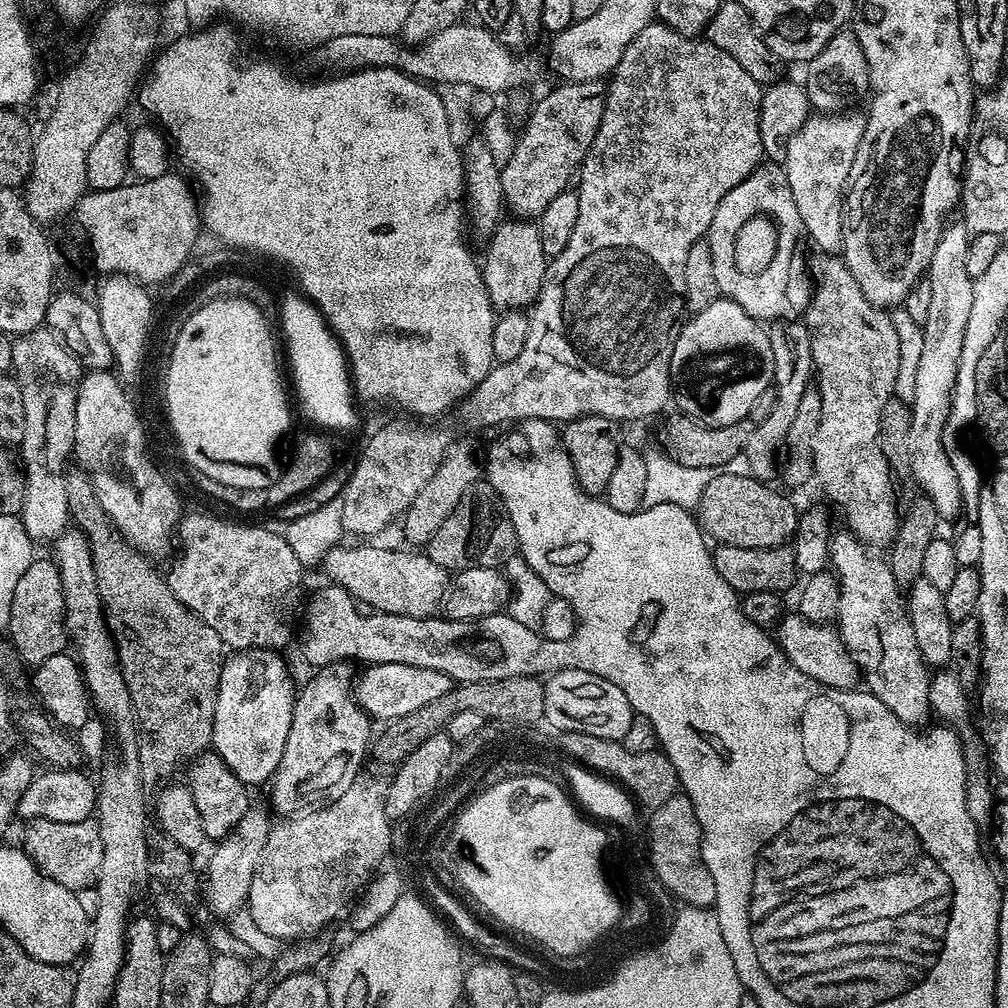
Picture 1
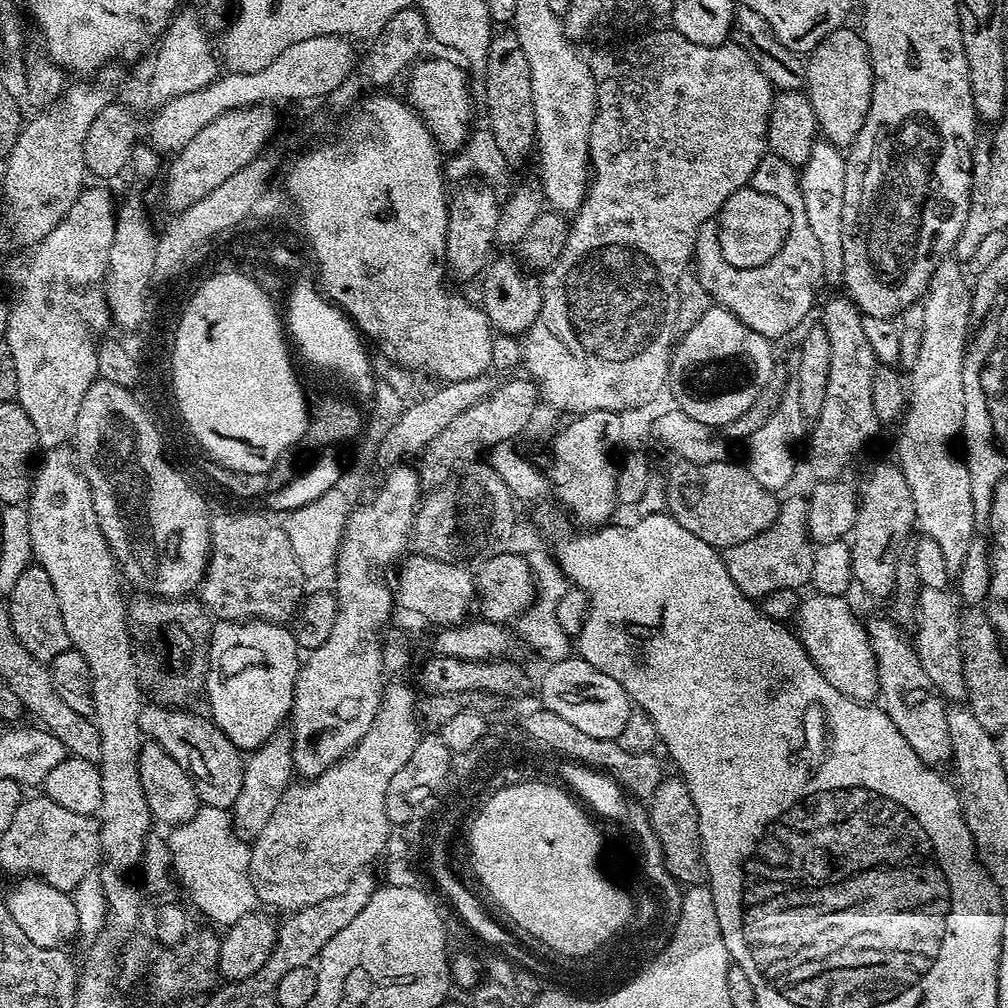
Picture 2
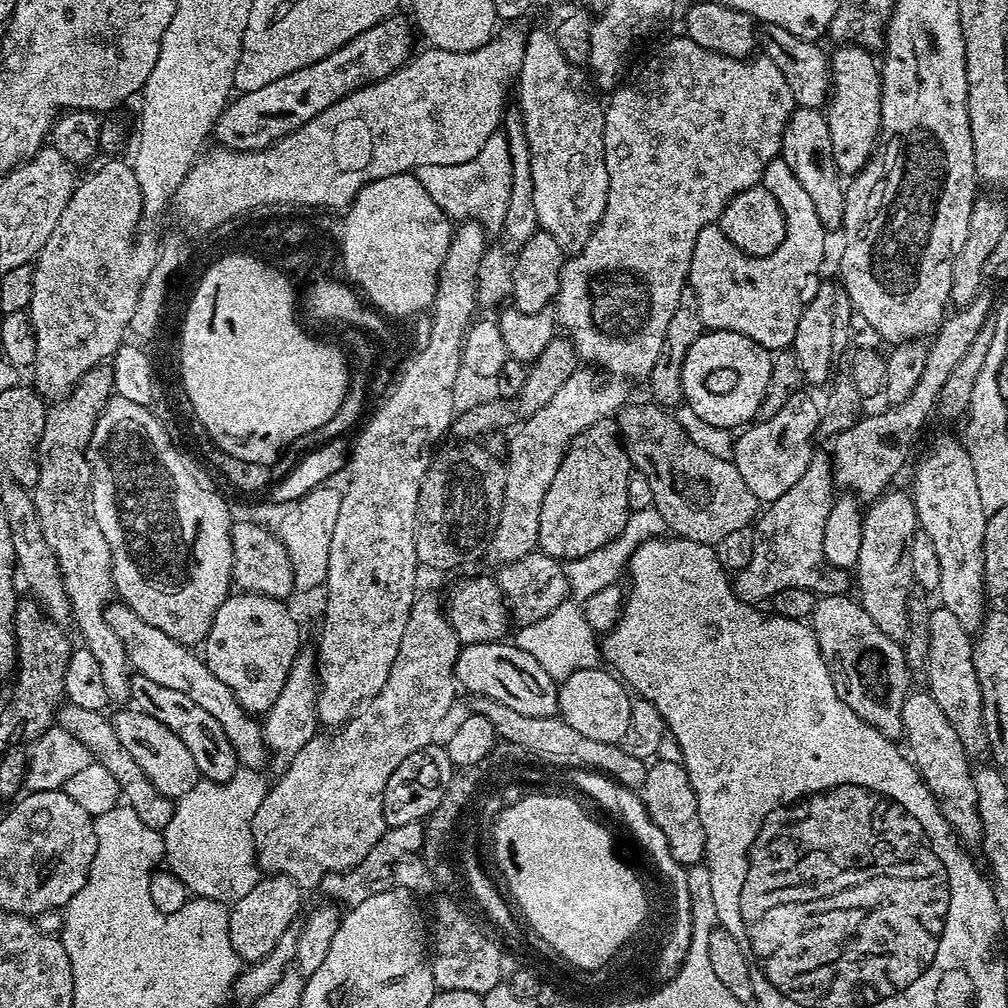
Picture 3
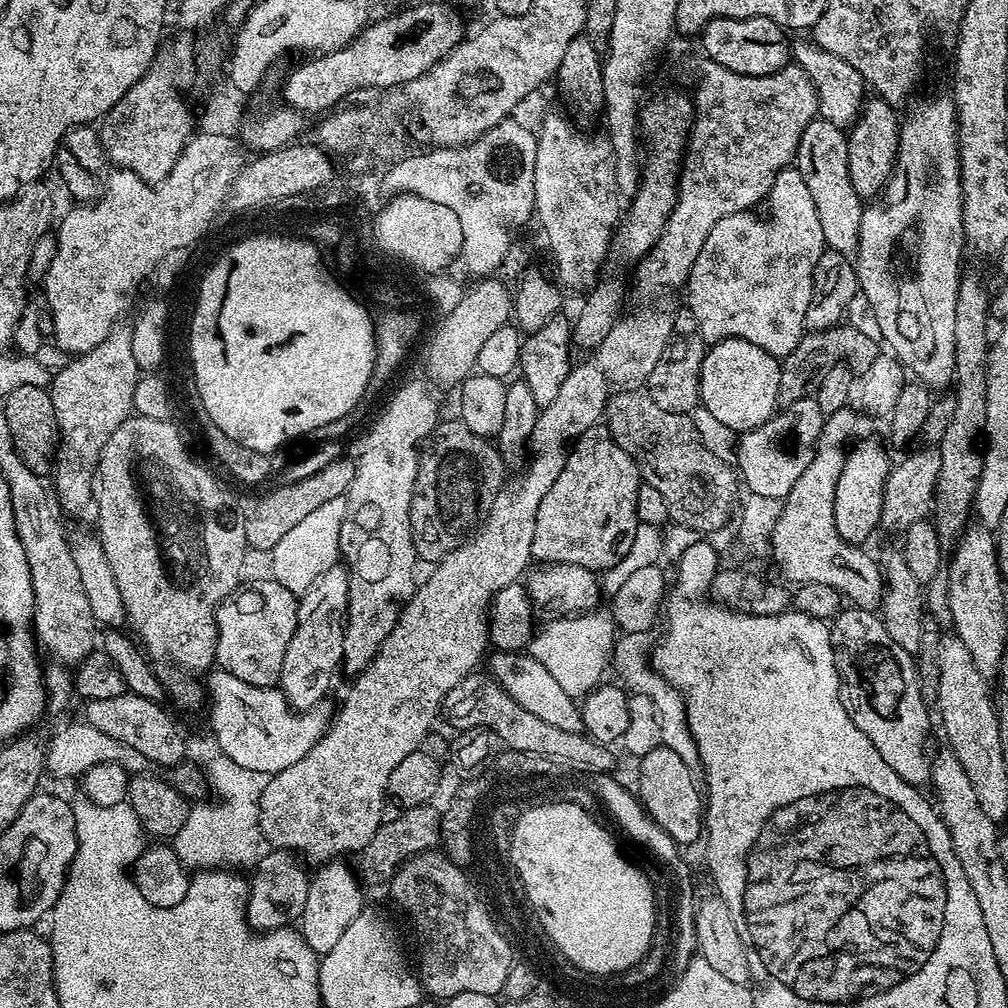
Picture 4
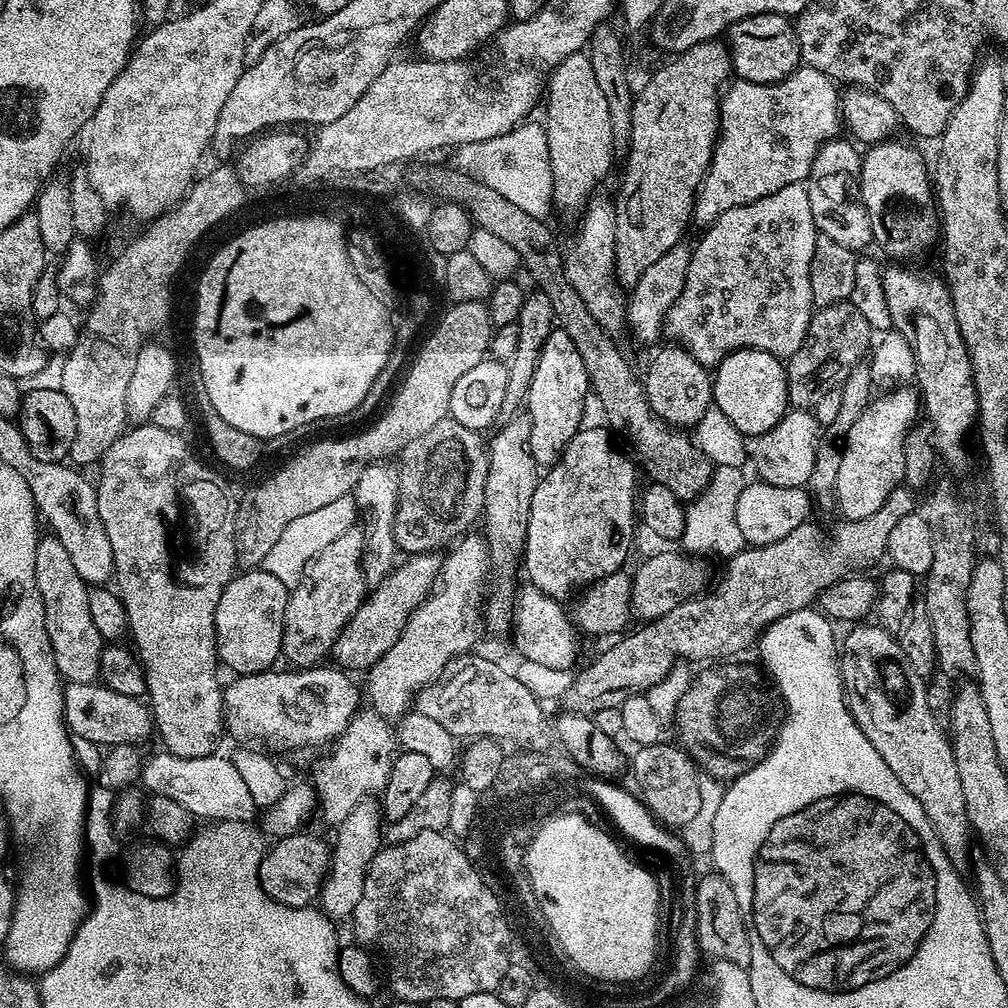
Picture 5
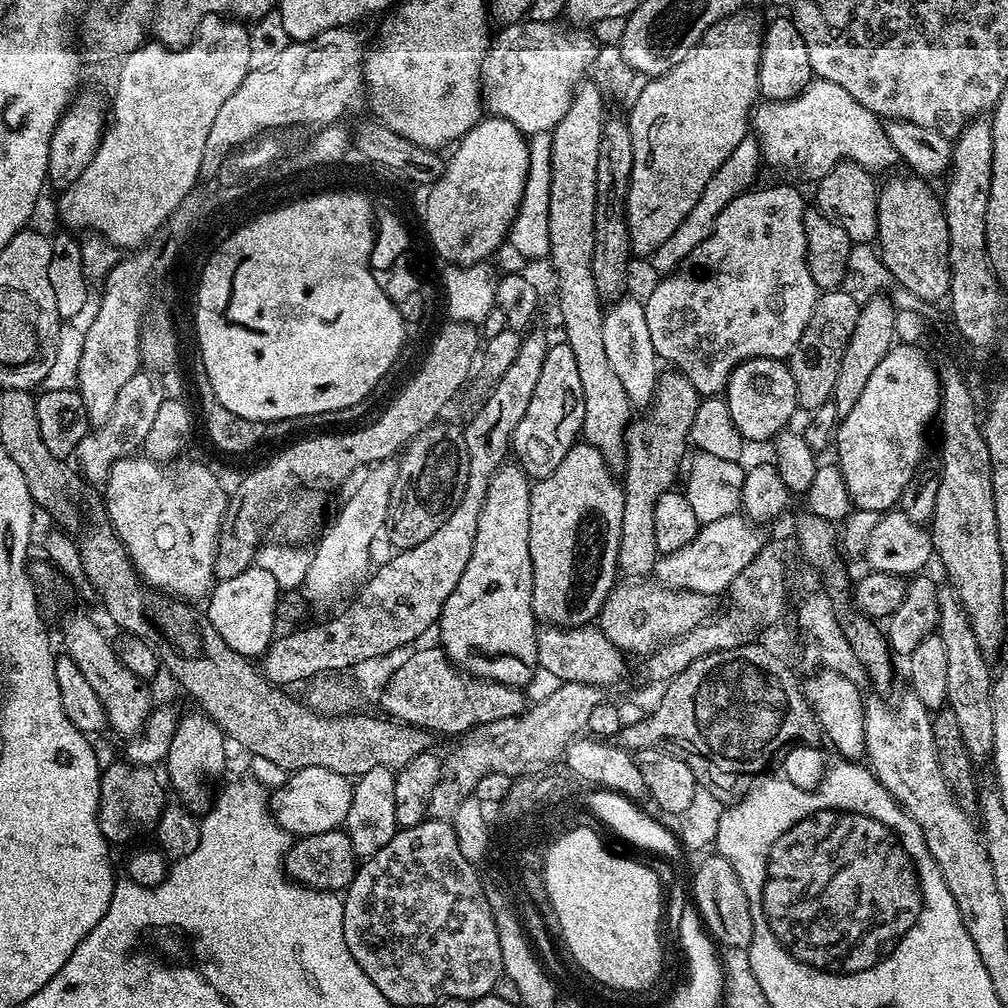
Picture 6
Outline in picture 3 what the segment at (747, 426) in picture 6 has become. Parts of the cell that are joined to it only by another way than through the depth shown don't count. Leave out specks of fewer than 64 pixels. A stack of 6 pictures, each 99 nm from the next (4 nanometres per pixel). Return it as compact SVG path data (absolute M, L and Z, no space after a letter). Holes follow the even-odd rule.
M730 330L705 331L698 337L694 346L690 346L690 354L686 354L686 362L682 368L683 403L689 406L699 418L710 422L712 426L740 430L757 419L762 398L770 386L770 370L772 369L773 353L767 348L758 346L746 334L738 334Z

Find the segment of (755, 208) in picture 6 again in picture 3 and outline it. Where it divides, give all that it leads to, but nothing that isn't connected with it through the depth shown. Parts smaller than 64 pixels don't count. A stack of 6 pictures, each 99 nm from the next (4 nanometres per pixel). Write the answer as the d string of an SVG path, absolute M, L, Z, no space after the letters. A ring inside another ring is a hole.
M782 158L770 161L764 167L764 176L774 176L774 184L788 184L786 190L780 190L775 196L782 196L783 208L791 218L800 214L802 220L806 218L806 244L800 254L790 254L790 268L780 268L780 262L771 256L771 259L759 260L750 258L726 238L720 229L719 223L712 227L712 312L704 312L701 316L705 329L717 332L730 330L738 334L746 334L758 346L769 350L788 350L794 342L794 330L798 330L798 318L802 318L802 310L814 298L820 288L822 277L820 267L824 264L824 235L826 229L818 218L818 210L814 210L814 202L810 194L798 182L798 174L786 166ZM726 280L736 280L744 286L726 286Z

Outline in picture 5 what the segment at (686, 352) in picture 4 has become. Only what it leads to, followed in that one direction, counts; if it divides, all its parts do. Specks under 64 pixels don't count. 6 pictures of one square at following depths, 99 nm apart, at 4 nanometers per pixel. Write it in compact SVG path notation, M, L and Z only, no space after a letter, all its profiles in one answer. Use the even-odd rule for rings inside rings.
M668 346L648 364L648 373L642 376L645 396L654 414L665 424L681 430L696 426L712 402L713 373L696 361L685 348Z

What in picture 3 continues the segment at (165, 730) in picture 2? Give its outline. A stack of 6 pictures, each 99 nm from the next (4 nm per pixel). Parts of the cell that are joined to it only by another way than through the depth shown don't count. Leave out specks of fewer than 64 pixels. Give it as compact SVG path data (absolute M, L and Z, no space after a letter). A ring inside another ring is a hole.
M139 674L131 677L128 695L137 712L145 712L150 714L150 718L158 718L162 726L170 726L170 730L174 730L174 734L182 738L186 750L190 750L196 768L203 779L227 784L231 777L236 775L238 761L229 738L217 719L209 711L202 710L193 699L188 698L181 691L162 686L161 683Z

